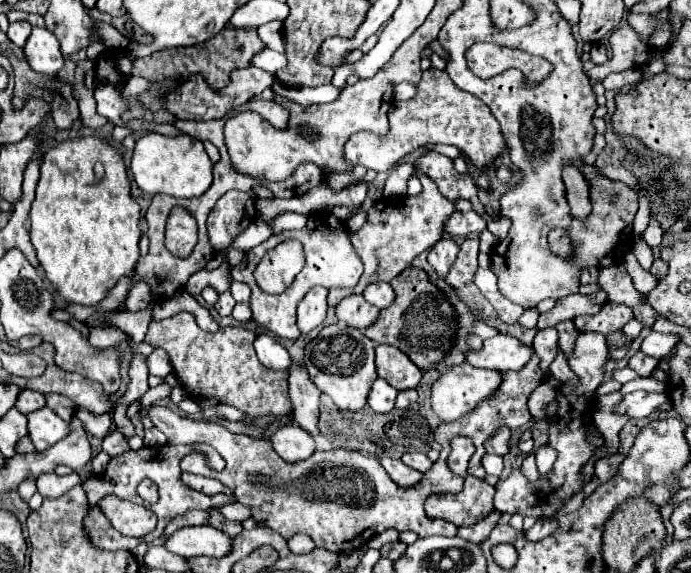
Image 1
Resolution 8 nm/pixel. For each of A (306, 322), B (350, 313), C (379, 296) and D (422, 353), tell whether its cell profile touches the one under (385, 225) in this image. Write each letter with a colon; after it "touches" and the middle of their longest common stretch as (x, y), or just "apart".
A: touches (326, 299)
B: touches (348, 295)
C: touches (375, 282)
D: touches (399, 273)

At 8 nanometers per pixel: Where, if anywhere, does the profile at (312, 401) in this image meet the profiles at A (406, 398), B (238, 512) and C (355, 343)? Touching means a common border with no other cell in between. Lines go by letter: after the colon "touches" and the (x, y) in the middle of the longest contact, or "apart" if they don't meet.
A: apart
B: apart
C: touches (311, 379)

